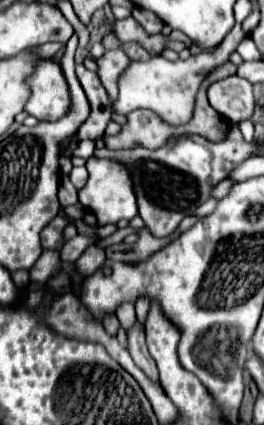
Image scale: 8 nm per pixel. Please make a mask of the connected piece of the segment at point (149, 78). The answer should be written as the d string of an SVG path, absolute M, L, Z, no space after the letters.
M234 25L230 35L214 51L208 51L208 53L202 51L198 55L190 55L186 61L182 59L168 61L162 55L156 55L150 61L130 63L130 67L118 79L120 95L118 95L118 101L114 103L114 111L118 115L128 115L134 109L150 109L150 111L156 111L156 115L160 115L164 123L174 123L174 127L180 123L188 123L188 119L192 119L192 107L194 107L194 99L200 83L206 79L208 71L214 71L216 67L220 67L220 63L226 63L230 59L230 53L236 51L238 43L244 37L246 35L242 27Z

